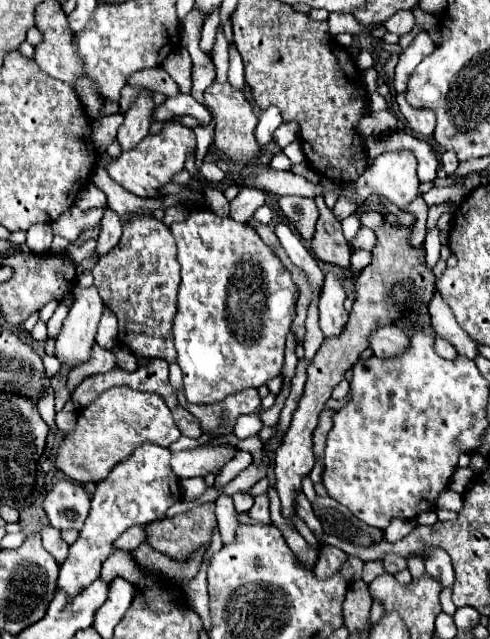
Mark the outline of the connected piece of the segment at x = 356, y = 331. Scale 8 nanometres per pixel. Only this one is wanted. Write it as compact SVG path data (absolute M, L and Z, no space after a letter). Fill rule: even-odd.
M385 222L381 228L375 228L377 244L371 250L371 264L365 266L355 282L355 304L349 314L349 322L341 336L329 338L321 344L319 352L315 354L313 362L307 368L307 382L305 392L299 400L297 410L293 412L293 420L289 430L283 436L283 444L277 448L275 454L275 474L277 474L277 492L281 498L281 512L287 522L291 522L291 516L295 516L293 510L293 494L295 490L301 490L301 480L307 476L315 464L313 456L313 444L311 436L317 426L319 412L323 410L325 402L331 398L331 390L335 384L343 380L343 372L349 370L359 354L369 346L369 332L377 326L393 324L395 312L415 312L421 306L429 306L433 292L435 292L435 274L427 268L425 262L425 248L417 246L417 252L413 246L409 246L411 230L401 224L389 224Z

